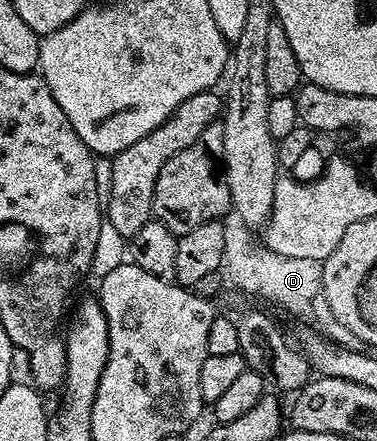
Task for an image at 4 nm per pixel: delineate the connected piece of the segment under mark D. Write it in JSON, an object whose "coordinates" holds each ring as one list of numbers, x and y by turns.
{"coordinates":[[234,209,222,219,224,252,222,272,226,280,249,295,260,295,283,307,299,309,318,300,323,286,322,262,313,258,289,258,275,254,266,247,257,247,251,241,251,228,245,225,241,213]]}

